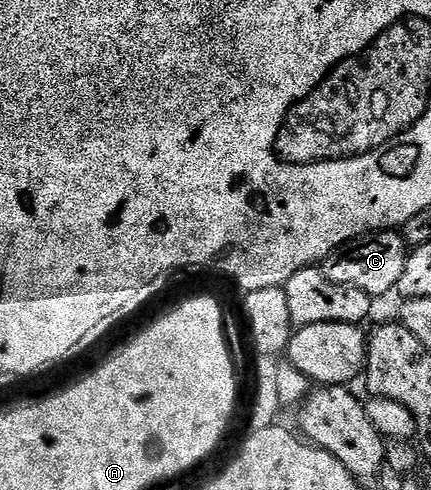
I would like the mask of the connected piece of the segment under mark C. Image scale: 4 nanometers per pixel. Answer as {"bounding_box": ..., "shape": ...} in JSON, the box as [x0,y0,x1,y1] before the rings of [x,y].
{"bounding_box":[322,229,410,299],"shape":[[[382,229],[363,237],[357,237],[354,241],[347,241],[339,249],[335,249],[329,257],[324,258],[322,268],[326,279],[334,279],[334,283],[346,283],[350,287],[358,287],[370,294],[373,299],[380,299],[383,293],[388,293],[391,289],[393,292],[399,286],[402,279],[402,271],[406,271],[409,252],[410,246],[405,241],[403,232]]]}

